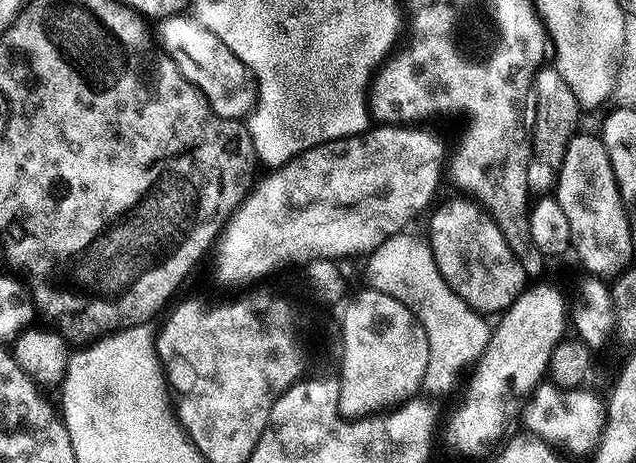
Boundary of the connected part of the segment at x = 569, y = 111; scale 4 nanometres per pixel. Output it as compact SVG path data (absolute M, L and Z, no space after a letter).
M557 73L539 75L537 74L532 81L532 90L534 89L535 93L534 121L527 164L527 187L531 194L546 195L555 188L557 173L567 145L576 133L579 100Z

